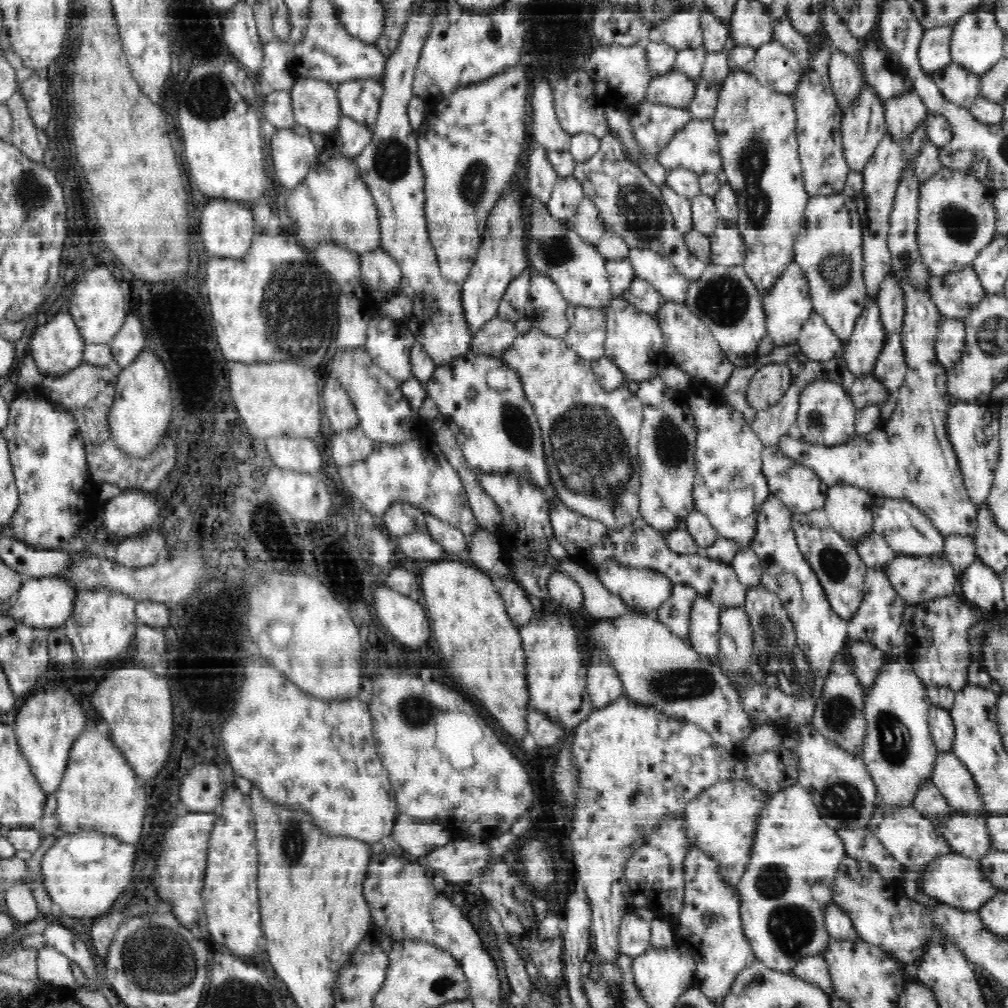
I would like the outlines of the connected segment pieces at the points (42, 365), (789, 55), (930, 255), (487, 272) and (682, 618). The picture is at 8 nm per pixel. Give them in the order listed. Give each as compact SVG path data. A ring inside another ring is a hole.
M62 310L36 329L28 352L42 373L48 377L62 377L78 368L83 361L84 347L70 311Z
M778 41L767 42L756 49L754 74L760 85L768 86L773 93L793 95L804 76L799 58Z
M940 167L919 186L917 243L932 275L945 275L972 266L997 235L994 190L964 170Z
M510 181L507 189L501 192L486 221L486 230L479 248L479 256L472 265L470 276L462 284L462 310L465 324L472 336L478 334L488 321L496 317L500 299L504 296L509 282L518 277L528 266L524 254L524 213L520 212L522 198Z
M674 583L671 596L654 616L677 637L687 642L692 603L699 594L688 583Z

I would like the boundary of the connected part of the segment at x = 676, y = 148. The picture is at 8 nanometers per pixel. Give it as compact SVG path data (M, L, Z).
M692 117L657 154L667 171L687 168L701 175L716 173L723 166L713 121Z

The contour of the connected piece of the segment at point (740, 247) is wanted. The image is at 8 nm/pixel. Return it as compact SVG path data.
M727 223L707 236L710 241L710 260L724 266L742 265L746 247L736 224Z

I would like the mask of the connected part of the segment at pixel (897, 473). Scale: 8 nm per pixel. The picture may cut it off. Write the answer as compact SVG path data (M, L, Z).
M898 273L894 277L902 286L907 303L903 329L900 332L905 350L907 371L901 386L894 393L896 405L891 417L882 419L882 423L876 426L872 433L856 436L852 438L852 441L843 445L810 445L801 438L794 438L794 436L786 434L780 438L776 446L792 461L814 471L821 478L822 483L828 487L853 485L866 490L874 497L907 499L908 502L918 506L931 519L940 534L945 537L950 534L973 537L976 534L979 509L973 505L969 495L966 494L956 454L950 447L945 412L952 396L947 389L947 371L941 368L935 351L936 333L943 318L926 289L918 289L918 287L910 285L908 281L902 281L902 277Z

